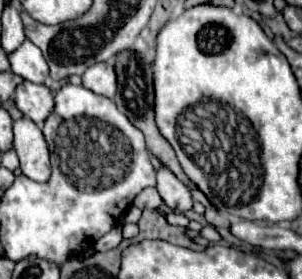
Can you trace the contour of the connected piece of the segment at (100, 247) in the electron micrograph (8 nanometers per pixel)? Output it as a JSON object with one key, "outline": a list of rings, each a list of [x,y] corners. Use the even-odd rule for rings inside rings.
{"outline":[[[115,225],[109,233],[105,233],[105,237],[101,237],[101,239],[95,241],[95,249],[97,251],[109,251],[109,249],[115,249],[121,241],[123,241],[123,237],[121,237],[121,225]]]}

